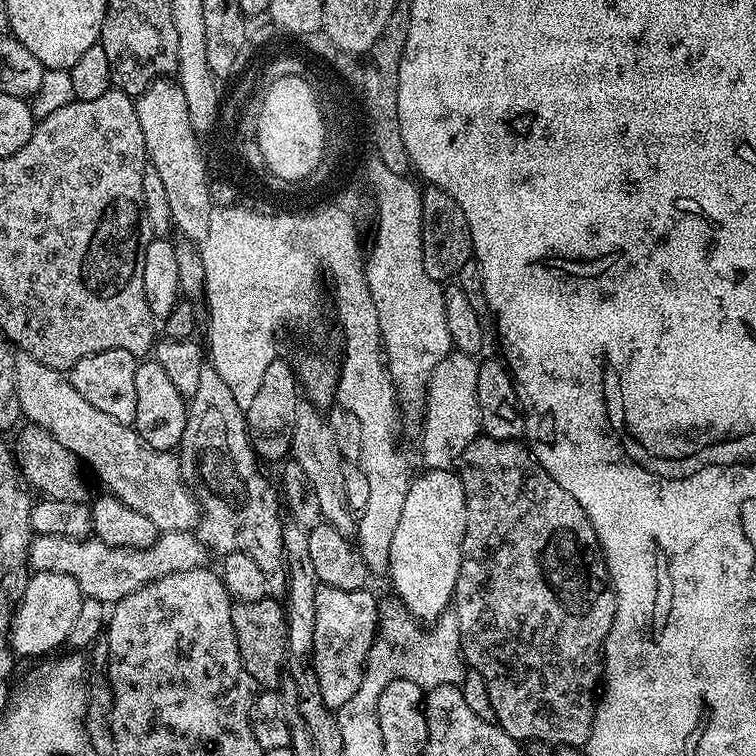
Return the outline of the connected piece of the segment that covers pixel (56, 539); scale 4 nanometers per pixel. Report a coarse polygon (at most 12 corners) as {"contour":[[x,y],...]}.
{"contour":[[192,532],[154,546],[36,536],[38,572],[66,574],[90,600],[115,606],[166,574],[204,568]]}

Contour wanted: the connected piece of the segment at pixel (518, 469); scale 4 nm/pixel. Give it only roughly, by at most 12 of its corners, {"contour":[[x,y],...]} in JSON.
{"contour":[[523,443],[458,475],[465,665],[517,742],[587,744],[616,613]]}

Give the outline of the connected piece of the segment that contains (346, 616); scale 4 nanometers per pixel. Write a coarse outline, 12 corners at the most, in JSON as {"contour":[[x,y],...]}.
{"contour":[[317,587],[312,664],[343,709],[378,635],[368,590]]}

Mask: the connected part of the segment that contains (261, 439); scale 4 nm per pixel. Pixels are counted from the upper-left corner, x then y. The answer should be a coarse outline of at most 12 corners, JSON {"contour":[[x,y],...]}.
{"contour":[[277,356],[245,409],[263,461],[291,453],[300,386]]}

